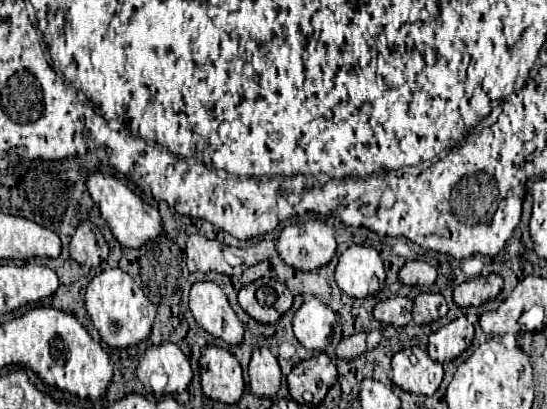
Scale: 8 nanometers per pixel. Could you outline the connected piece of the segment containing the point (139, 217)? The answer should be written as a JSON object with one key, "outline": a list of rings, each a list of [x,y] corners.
{"outline":[[[92,170],[88,174],[86,186],[88,186],[92,200],[98,204],[102,218],[106,220],[112,234],[116,236],[116,240],[122,246],[140,248],[146,240],[156,238],[160,234],[160,214],[158,214],[158,210],[152,204],[144,202],[140,196],[136,196],[122,180],[110,176],[110,174],[104,174],[100,170]]]}

